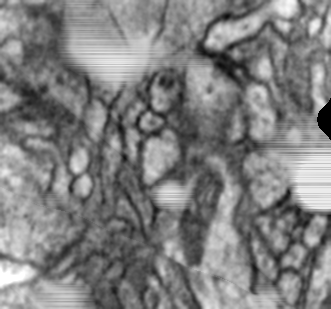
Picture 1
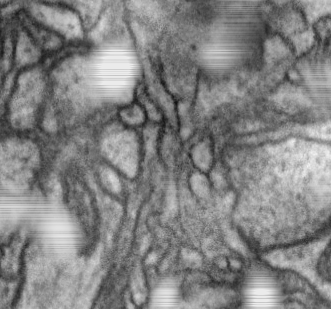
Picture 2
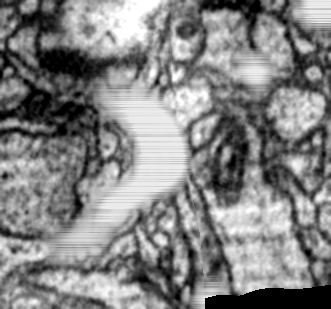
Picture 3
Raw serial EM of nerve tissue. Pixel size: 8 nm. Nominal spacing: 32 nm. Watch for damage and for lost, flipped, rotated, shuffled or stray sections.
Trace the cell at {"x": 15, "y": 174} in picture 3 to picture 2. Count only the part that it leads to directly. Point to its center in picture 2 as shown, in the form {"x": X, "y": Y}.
{"x": 288, "y": 191}

